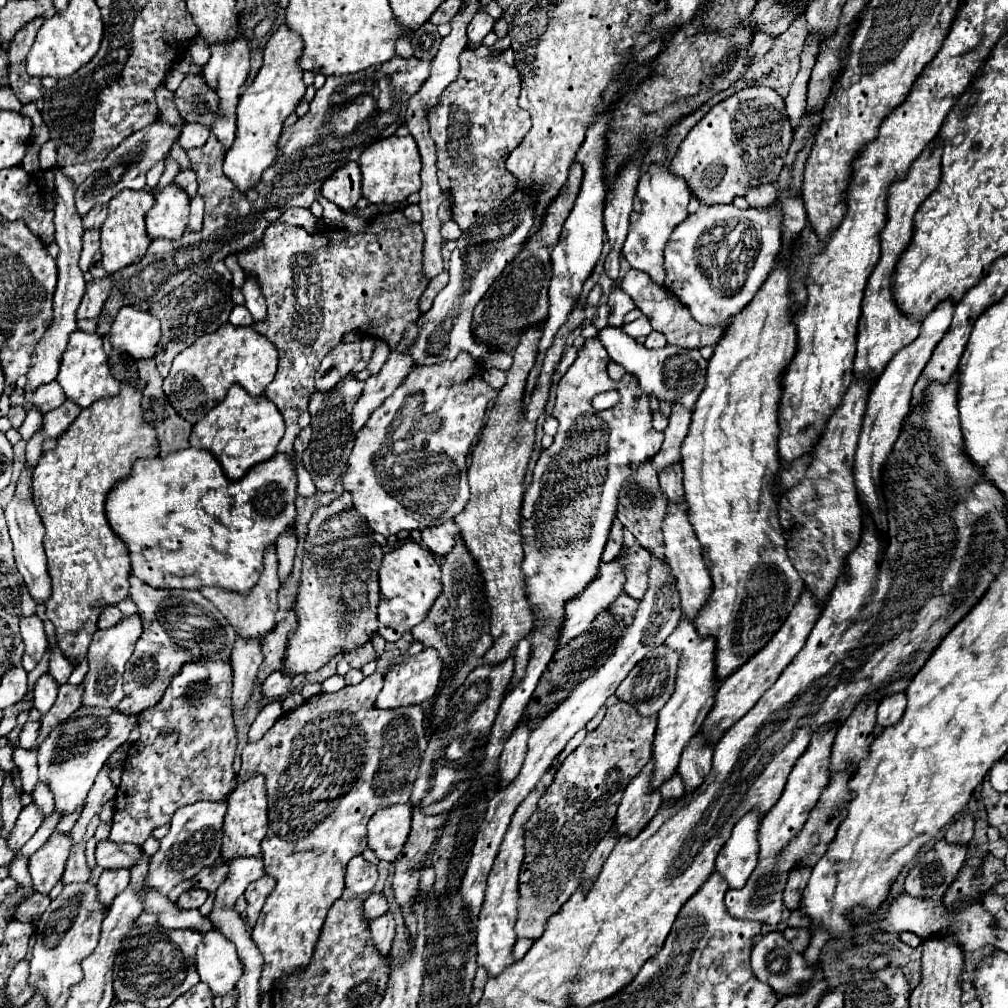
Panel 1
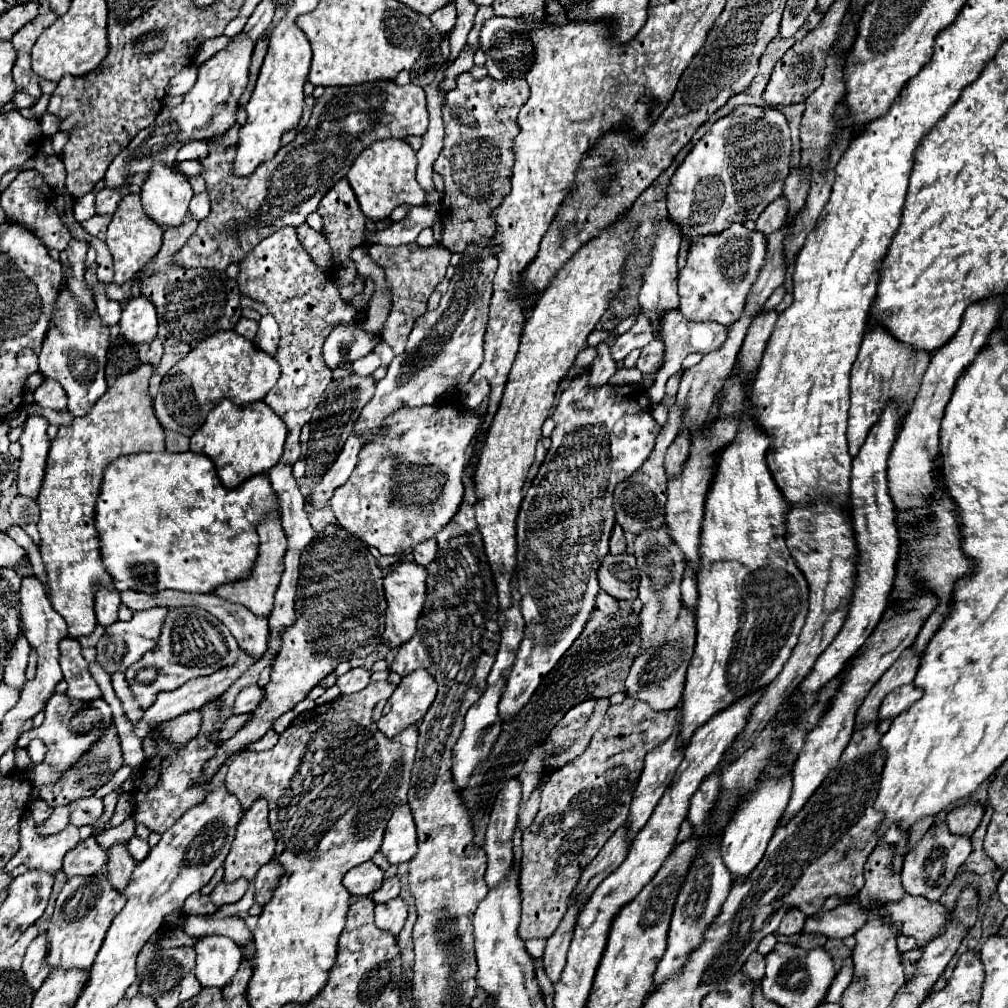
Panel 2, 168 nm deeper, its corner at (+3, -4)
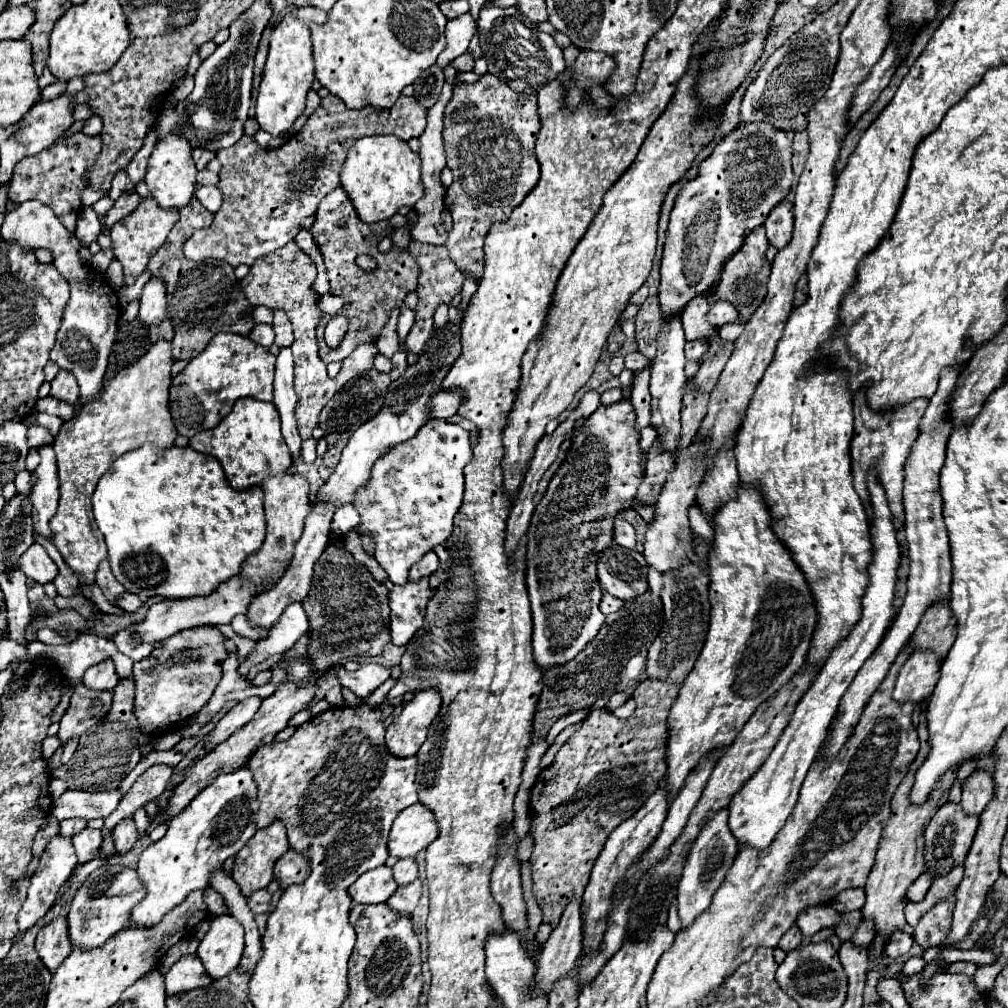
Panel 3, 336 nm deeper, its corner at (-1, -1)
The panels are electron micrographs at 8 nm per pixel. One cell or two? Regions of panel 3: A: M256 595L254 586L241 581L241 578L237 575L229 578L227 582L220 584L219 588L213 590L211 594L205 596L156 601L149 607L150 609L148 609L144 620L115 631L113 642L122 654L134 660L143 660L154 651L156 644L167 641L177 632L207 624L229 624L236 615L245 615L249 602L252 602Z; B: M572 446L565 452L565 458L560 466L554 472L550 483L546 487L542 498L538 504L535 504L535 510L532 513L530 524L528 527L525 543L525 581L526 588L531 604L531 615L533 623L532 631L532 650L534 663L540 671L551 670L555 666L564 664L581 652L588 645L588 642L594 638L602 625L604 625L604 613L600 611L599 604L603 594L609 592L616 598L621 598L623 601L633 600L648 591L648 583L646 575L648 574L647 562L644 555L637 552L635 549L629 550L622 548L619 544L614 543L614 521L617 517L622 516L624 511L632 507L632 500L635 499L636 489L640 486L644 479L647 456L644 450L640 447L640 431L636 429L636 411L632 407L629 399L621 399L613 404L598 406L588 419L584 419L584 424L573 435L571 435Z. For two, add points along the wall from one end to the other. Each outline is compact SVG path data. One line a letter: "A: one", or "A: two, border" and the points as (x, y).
A: one
B: two, border (613, 543), (599, 555), (596, 565), (597, 581), (605, 591)

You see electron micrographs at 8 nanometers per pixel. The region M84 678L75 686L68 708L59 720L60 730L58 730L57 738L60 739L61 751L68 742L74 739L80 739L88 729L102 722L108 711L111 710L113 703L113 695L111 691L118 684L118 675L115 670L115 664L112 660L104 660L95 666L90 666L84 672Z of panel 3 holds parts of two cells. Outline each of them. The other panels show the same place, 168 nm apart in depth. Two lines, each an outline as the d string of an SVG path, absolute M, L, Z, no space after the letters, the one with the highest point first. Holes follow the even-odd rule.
M104 660L95 666L90 666L84 672L81 684L89 690L112 691L118 684L118 675L112 660Z
M81 682L75 686L69 706L59 720L59 750L61 751L72 738L80 739L88 729L102 722L111 710L112 703L111 691L89 690Z

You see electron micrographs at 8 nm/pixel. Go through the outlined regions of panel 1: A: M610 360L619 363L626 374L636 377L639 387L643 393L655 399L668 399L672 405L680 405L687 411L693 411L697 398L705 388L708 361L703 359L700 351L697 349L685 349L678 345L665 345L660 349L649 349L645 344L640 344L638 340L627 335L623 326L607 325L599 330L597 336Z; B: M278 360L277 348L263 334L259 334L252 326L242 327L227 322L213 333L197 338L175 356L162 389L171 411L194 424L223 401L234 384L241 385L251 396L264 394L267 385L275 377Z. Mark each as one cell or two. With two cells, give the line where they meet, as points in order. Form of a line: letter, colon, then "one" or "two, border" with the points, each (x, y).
A: one
B: one

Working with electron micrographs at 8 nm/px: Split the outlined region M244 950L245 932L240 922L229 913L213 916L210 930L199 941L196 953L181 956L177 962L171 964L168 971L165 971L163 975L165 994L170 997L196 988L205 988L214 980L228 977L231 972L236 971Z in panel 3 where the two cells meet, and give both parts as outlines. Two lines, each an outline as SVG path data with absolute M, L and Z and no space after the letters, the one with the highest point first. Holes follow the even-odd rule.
M231 914L213 916L210 930L199 941L195 954L212 981L228 977L236 971L245 950L245 932Z
M195 953L185 954L171 964L164 975L167 997L189 992L196 988L205 988L212 984L212 978L206 973L200 957Z

